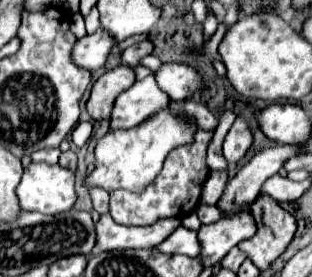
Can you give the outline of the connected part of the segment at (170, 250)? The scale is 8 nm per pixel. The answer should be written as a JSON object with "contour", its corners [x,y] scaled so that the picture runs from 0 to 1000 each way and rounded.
{"contour":[[[580,816],[574,830],[561,830],[561,845],[548,845],[548,859],[510,881],[503,903],[522,917],[593,917],[625,931],[644,903],[644,874],[631,859],[631,830],[606,830]]]}

